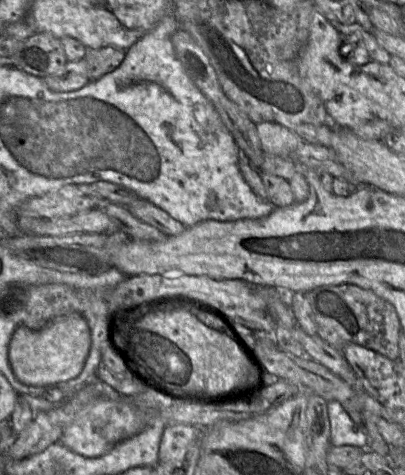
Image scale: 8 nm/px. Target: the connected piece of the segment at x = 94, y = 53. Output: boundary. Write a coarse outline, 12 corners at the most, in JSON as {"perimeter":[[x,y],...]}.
{"perimeter":[[87,48],[83,60],[90,81],[115,70],[126,50]]}

